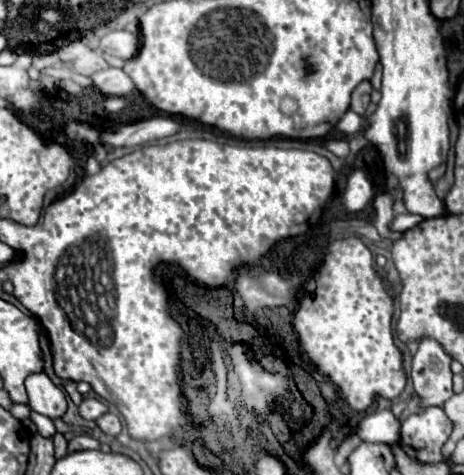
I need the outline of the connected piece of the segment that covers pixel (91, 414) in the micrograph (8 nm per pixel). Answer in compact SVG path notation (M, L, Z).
M88 397L88 399L86 399L86 407L84 409L86 409L86 415L82 416L86 417L83 418L92 419L92 421L94 421L94 419L98 419L100 415L104 415L104 413L108 411L108 407L106 407L104 403L100 403L98 399L92 399L92 397Z

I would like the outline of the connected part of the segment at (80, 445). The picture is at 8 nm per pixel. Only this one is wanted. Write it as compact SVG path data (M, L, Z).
M78 435L68 443L68 451L82 451L82 449L100 449L100 443L90 435Z

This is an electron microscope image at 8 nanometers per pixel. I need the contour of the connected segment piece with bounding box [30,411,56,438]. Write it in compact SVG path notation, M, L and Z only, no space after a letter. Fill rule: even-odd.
M32 411L32 413L30 413L30 419L32 419L32 423L36 425L36 429L38 429L38 433L40 433L41 436L50 438L56 434L56 428L50 418Z

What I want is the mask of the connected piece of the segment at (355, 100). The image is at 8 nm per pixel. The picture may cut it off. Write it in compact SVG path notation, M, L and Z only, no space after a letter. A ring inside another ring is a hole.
M370 81L358 83L358 87L352 91L352 105L350 105L350 109L360 113L360 115L366 113L366 107L370 105L370 91L372 91Z

